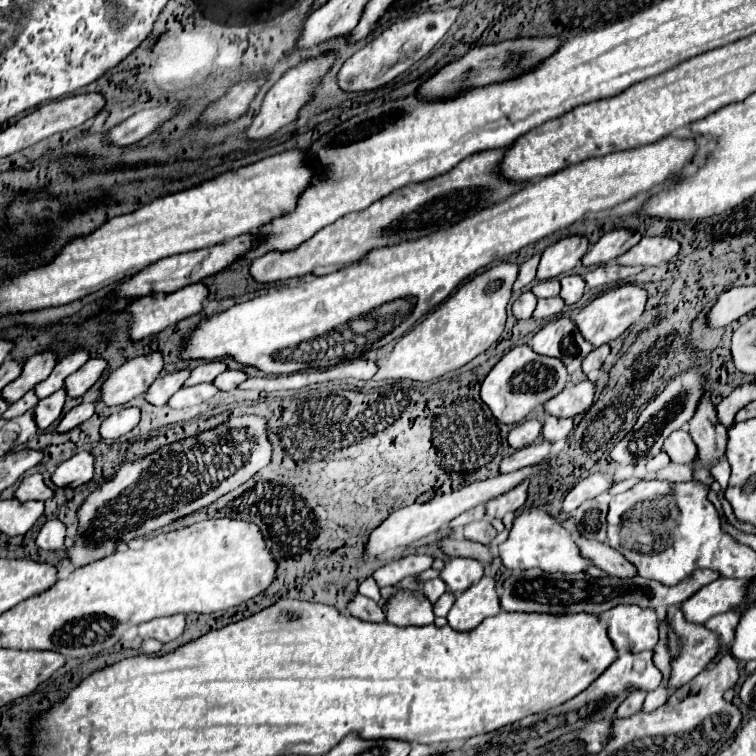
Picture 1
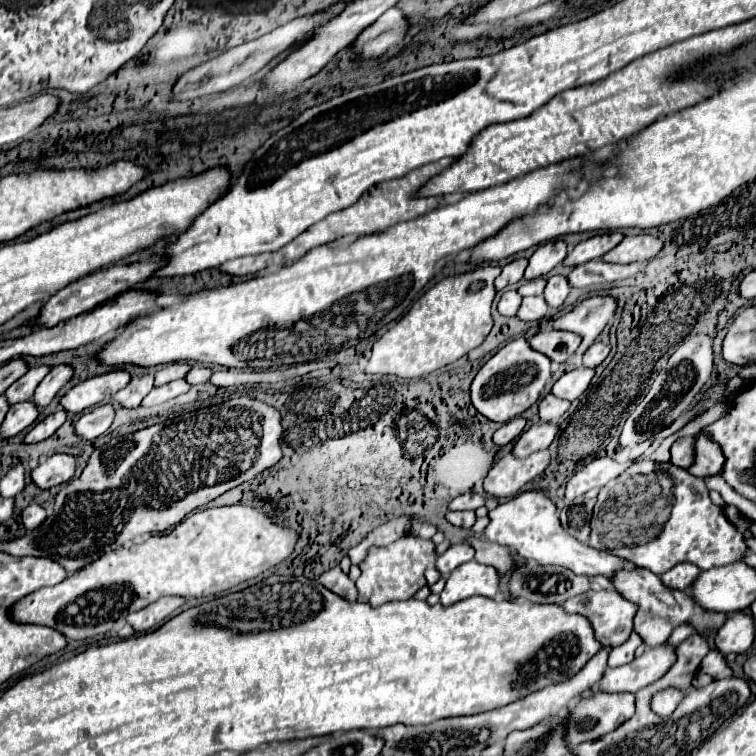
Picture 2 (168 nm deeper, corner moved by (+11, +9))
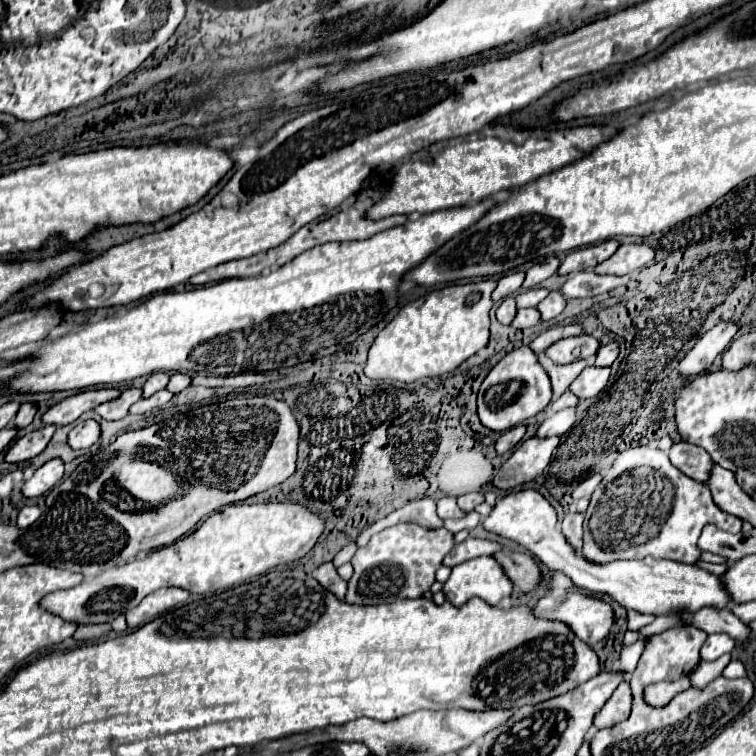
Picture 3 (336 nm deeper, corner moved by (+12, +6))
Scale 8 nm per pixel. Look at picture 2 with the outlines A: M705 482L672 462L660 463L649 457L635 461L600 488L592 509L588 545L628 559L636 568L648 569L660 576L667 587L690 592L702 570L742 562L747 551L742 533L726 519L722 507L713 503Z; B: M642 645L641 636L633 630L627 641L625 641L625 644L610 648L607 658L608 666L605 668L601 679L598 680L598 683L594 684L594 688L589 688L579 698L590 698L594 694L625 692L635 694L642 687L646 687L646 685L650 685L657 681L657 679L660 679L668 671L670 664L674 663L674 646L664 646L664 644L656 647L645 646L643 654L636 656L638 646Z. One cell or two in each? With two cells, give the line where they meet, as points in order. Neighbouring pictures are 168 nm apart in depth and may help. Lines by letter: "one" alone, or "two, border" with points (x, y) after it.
A: two, border (702, 569), (693, 562), (682, 561), (677, 562), (659, 575)
B: two, border (635, 655), (624, 664), (608, 666)

